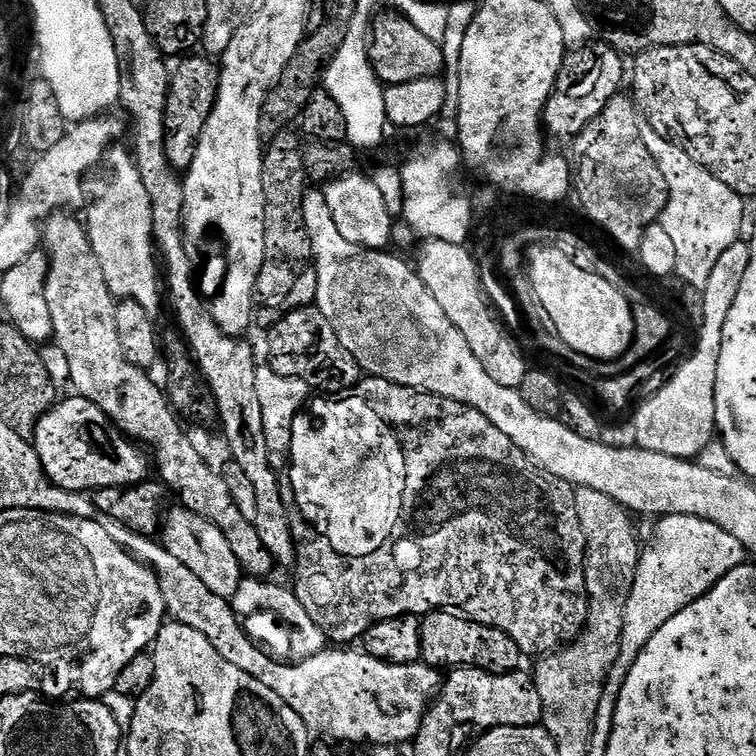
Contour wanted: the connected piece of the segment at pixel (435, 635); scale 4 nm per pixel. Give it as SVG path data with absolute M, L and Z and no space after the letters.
M455 610L430 612L420 622L422 630L421 661L432 665L437 670L453 668L481 668L501 676L507 672L517 671L521 667L522 653L514 638L497 628L469 620L467 616Z

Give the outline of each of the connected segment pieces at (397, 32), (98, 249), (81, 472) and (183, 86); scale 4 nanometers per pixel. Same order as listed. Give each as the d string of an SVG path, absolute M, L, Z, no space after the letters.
M393 10L381 11L373 19L368 54L373 72L384 86L418 82L431 76L439 77L445 71L444 55L439 44L422 34L404 15Z
M116 146L107 153L104 177L91 181L90 196L87 205L88 220L86 227L88 237L94 246L94 254L98 254L98 262L102 262L102 274L106 274L106 286L112 291L117 301L136 300L142 310L153 314L159 313L160 298L162 302L162 268L158 263L158 253L152 238L152 211L150 197L146 195L146 186L142 186L142 174L138 174L136 161L132 159L127 147Z
M75 394L69 396L69 400L61 399L53 404L34 433L34 447L50 482L67 492L85 494L102 488L129 488L131 484L145 483L149 479L148 468L150 472L145 449L135 440L129 440L94 402Z
M204 54L189 55L177 64L180 65L177 68L175 65L170 72L164 111L164 141L166 142L166 158L170 166L184 174L194 162L194 154L198 154L198 142L202 138L202 130L216 105L220 69L215 59Z

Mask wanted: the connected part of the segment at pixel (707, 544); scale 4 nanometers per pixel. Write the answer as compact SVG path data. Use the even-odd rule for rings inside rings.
M662 516L655 521L652 541L647 541L641 551L634 586L626 602L624 633L620 639L620 656L615 671L623 674L636 660L636 655L646 646L650 637L674 614L686 610L698 598L702 598L730 570L745 563L746 553L742 542L726 534L722 526L693 516Z

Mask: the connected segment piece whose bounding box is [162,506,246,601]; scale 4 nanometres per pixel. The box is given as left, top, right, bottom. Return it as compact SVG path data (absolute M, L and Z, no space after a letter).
M176 506L171 512L172 509L162 520L164 548L170 550L170 554L174 554L178 562L182 562L182 566L188 567L194 575L202 578L202 582L206 582L206 586L210 586L214 594L231 601L240 581L245 579L246 573L240 567L238 558L234 558L234 550L230 550L230 545L226 542L226 534L222 534L222 530L214 526L214 522L194 514L189 508Z

